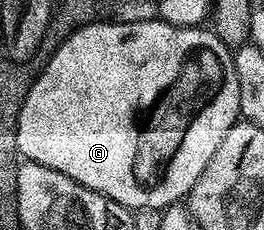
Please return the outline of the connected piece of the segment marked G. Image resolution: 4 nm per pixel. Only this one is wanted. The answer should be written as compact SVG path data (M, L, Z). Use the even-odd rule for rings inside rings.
M157 18L126 23L98 23L91 22L75 29L63 40L56 52L51 54L50 61L30 85L28 98L24 98L24 106L20 110L16 130L19 157L23 161L31 160L40 166L60 170L60 174L68 174L68 178L80 182L80 186L88 186L88 190L96 190L102 196L115 200L117 204L122 204L131 210L135 208L164 209L170 204L185 201L189 197L192 186L196 186L196 178L204 174L204 166L212 162L212 154L216 154L220 142L224 142L224 134L228 134L228 130L232 130L232 126L240 118L240 82L236 78L231 45L225 44L213 30L207 30L205 27L181 28L165 24Z

